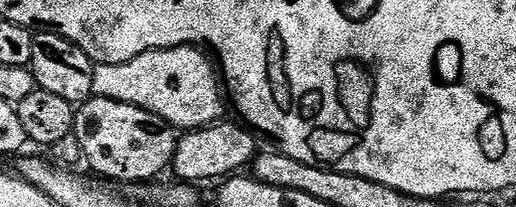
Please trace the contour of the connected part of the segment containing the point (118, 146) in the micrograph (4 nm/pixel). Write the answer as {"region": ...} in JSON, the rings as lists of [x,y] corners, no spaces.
{"region":[[[95,95],[77,108],[74,132],[82,143],[84,161],[92,164],[91,172],[112,183],[148,181],[158,176],[171,166],[178,140],[177,130],[158,115]]]}

